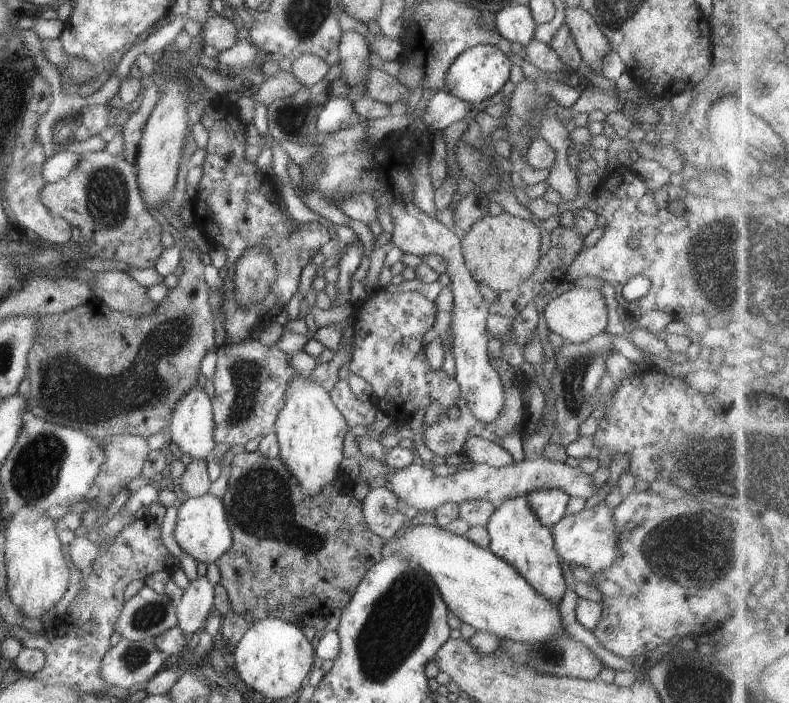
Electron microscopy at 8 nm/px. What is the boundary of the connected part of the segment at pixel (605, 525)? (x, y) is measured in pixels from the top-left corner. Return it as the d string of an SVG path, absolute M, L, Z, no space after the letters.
M604 502L576 514L565 516L552 528L553 543L561 560L574 566L584 566L593 574L607 569L616 558L618 548L618 531L614 522L613 510Z

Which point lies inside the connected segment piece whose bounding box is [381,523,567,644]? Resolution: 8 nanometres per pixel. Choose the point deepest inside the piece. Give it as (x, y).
(483, 590)

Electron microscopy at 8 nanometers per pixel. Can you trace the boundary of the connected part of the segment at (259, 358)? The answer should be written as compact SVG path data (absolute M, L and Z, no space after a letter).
M254 338L233 345L225 343L217 349L213 380L215 394L211 401L217 443L235 444L241 448L248 440L264 436L266 430L275 424L284 408L288 387L297 376L290 363L291 358L292 355L280 347L264 347L259 339Z

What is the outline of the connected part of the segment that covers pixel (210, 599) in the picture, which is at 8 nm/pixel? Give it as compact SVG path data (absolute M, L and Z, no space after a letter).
M206 576L198 577L183 589L175 613L178 628L186 639L192 638L196 630L202 628L205 618L214 611L214 589Z

